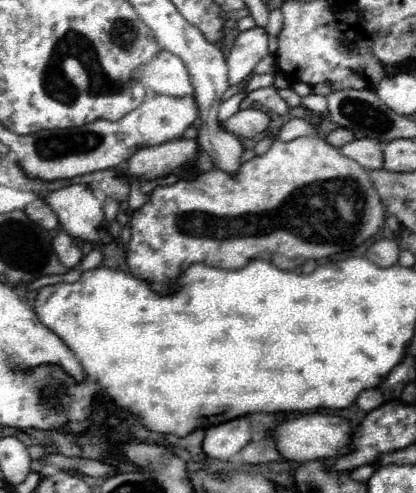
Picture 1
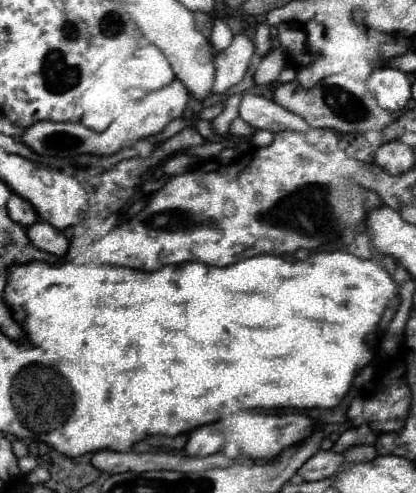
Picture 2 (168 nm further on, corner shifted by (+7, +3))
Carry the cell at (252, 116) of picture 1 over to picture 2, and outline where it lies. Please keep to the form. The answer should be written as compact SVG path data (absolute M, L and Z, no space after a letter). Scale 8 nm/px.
M245 93L239 105L239 117L249 123L253 129L269 129L269 131L307 131L309 125L295 113L281 109L275 101L269 101L261 95Z

